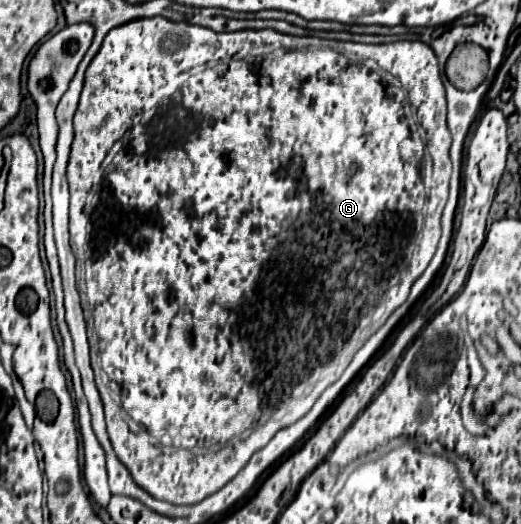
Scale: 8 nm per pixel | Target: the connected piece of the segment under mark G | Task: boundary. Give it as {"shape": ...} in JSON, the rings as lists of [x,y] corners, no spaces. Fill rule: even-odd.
{"shape":[[[148,17],[148,19],[138,19],[138,21],[130,21],[130,23],[126,23],[126,25],[120,25],[120,27],[116,27],[116,29],[112,29],[112,31],[110,31],[110,33],[108,33],[108,35],[106,35],[106,39],[104,39],[104,43],[102,43],[102,47],[100,47],[100,51],[98,51],[98,53],[96,53],[96,57],[94,57],[94,59],[92,59],[92,63],[90,63],[90,67],[88,67],[88,69],[86,69],[86,79],[84,79],[84,89],[82,89],[82,95],[80,95],[80,103],[78,103],[78,111],[76,111],[76,115],[74,115],[74,133],[76,133],[76,135],[74,135],[74,143],[72,143],[72,153],[70,153],[70,161],[68,161],[68,183],[70,183],[70,241],[72,241],[72,251],[74,251],[74,255],[76,255],[76,263],[78,263],[78,265],[76,265],[76,285],[77,285],[77,288],[78,288],[78,291],[79,291],[79,295],[80,295],[80,299],[81,299],[81,306],[82,306],[82,309],[83,309],[83,313],[84,313],[84,317],[85,317],[85,320],[86,320],[86,328],[87,328],[87,337],[88,337],[88,341],[89,341],[89,345],[90,345],[90,362],[91,362],[91,367],[92,367],[92,369],[94,369],[94,375],[96,375],[96,385],[98,385],[98,391],[100,391],[100,395],[102,395],[102,401],[104,401],[104,411],[106,411],[106,425],[108,425],[108,435],[110,435],[110,441],[112,441],[112,447],[114,447],[114,451],[116,451],[116,457],[118,457],[118,459],[120,459],[120,461],[122,461],[122,463],[124,463],[124,467],[126,467],[126,469],[128,469],[128,471],[130,471],[130,475],[132,475],[132,479],[134,479],[134,483],[136,483],[136,485],[138,485],[138,487],[142,487],[142,489],[144,489],[144,491],[146,491],[146,493],[148,493],[148,495],[152,495],[152,497],[154,497],[154,499],[160,499],[160,501],[168,501],[168,503],[172,503],[172,505],[196,505],[196,503],[200,503],[200,501],[202,501],[202,499],[206,499],[206,497],[208,497],[208,495],[212,495],[212,493],[216,493],[216,491],[220,491],[220,489],[222,489],[222,487],[224,487],[224,485],[226,485],[226,483],[228,483],[228,481],[230,481],[230,479],[234,479],[234,477],[236,477],[236,473],[238,473],[238,471],[240,471],[240,469],[242,469],[242,467],[244,467],[244,465],[246,465],[246,463],[248,463],[248,461],[250,461],[250,457],[252,457],[252,455],[254,455],[254,453],[256,453],[256,451],[258,451],[258,449],[262,449],[262,447],[264,447],[264,445],[268,445],[268,441],[270,441],[270,439],[272,439],[272,437],[274,437],[274,435],[276,435],[276,433],[278,433],[278,431],[280,431],[280,429],[284,429],[284,427],[290,427],[290,425],[292,425],[292,423],[296,423],[296,421],[298,421],[298,419],[300,419],[300,417],[304,417],[304,413],[306,413],[306,411],[310,411],[310,409],[312,409],[312,405],[314,405],[314,403],[316,403],[316,399],[318,399],[318,397],[320,397],[320,395],[322,395],[322,391],[324,391],[324,389],[326,389],[326,387],[328,387],[328,385],[332,385],[332,383],[334,383],[334,381],[336,381],[336,379],[338,379],[338,377],[340,377],[340,375],[342,375],[342,371],[344,371],[344,369],[346,369],[346,365],[348,365],[348,363],[350,363],[350,361],[352,361],[352,357],[354,357],[354,353],[356,353],[356,351],[358,351],[358,349],[360,349],[360,347],[362,347],[362,345],[364,345],[364,343],[366,343],[366,341],[368,341],[368,337],[370,337],[370,335],[374,335],[374,333],[376,333],[376,331],[374,331],[374,329],[376,329],[376,327],[378,327],[378,325],[382,325],[382,319],[384,319],[384,317],[388,317],[388,313],[390,313],[390,311],[394,311],[394,309],[396,309],[396,307],[398,307],[398,305],[400,305],[400,303],[402,303],[402,301],[406,301],[406,297],[408,297],[408,293],[410,293],[410,285],[412,285],[412,283],[414,283],[414,281],[416,281],[416,279],[418,279],[418,277],[420,277],[420,273],[422,273],[422,271],[424,271],[424,269],[426,269],[426,265],[428,265],[428,263],[430,263],[430,257],[434,257],[434,251],[436,251],[436,243],[438,243],[438,239],[440,239],[440,215],[442,215],[442,209],[444,209],[444,205],[446,205],[446,199],[448,199],[448,195],[449,195],[449,190],[448,190],[448,181],[450,181],[450,173],[452,173],[452,163],[450,163],[450,155],[448,155],[448,151],[450,151],[450,143],[452,143],[452,137],[450,137],[450,131],[448,131],[448,127],[447,127],[447,121],[446,121],[446,116],[447,116],[447,102],[446,102],[446,95],[445,95],[445,88],[444,88],[444,85],[443,85],[443,82],[442,82],[442,79],[440,79],[440,68],[439,68],[439,65],[438,65],[438,59],[437,59],[437,57],[434,57],[434,51],[432,51],[432,49],[430,49],[430,45],[426,45],[426,43],[422,43],[422,41],[411,41],[411,40],[405,40],[405,39],[403,39],[403,40],[398,40],[398,41],[396,41],[396,43],[386,43],[386,45],[362,45],[362,43],[344,43],[344,41],[326,41],[326,39],[318,39],[318,37],[294,37],[294,35],[284,35],[284,33],[278,33],[278,31],[274,31],[274,29],[264,29],[264,31],[238,31],[238,33],[214,33],[214,31],[210,31],[210,29],[206,29],[206,27],[200,27],[200,25],[190,25],[190,23],[172,23],[172,21],[168,21],[168,19],[164,19],[164,17]],[[141,113],[144,113],[144,115],[142,115],[142,121],[140,121],[140,123],[138,123],[138,125],[136,125],[136,127],[134,127],[134,125],[133,125],[133,123],[132,123],[132,127],[130,127],[130,121],[132,121],[132,119],[134,119],[134,117],[136,117],[136,115],[139,115],[139,114],[141,114]],[[86,223],[88,223],[88,225],[89,225],[89,226],[88,226],[88,229],[89,229],[89,230],[88,230],[88,243],[90,243],[90,257],[88,257],[88,259],[86,259],[86,260],[85,260],[85,262],[84,262],[84,268],[83,268],[83,269],[84,269],[84,275],[85,275],[85,282],[84,282],[84,281],[82,281],[82,261],[84,261],[84,251],[82,251],[82,247],[84,247],[84,233],[86,233]],[[132,423],[138,423],[138,431],[136,431],[136,429],[132,429]]]}

